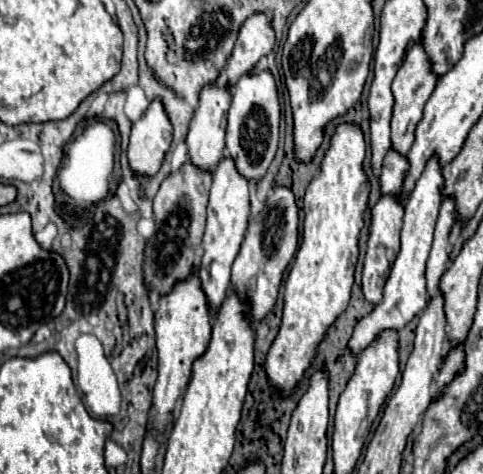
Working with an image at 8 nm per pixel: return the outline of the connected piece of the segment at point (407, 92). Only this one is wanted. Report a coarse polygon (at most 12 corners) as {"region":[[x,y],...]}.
{"region":[[417,41],[393,81],[391,145],[415,141],[437,75]]}

